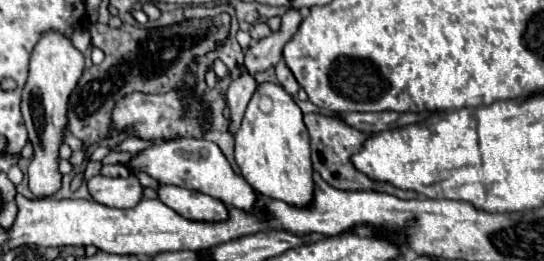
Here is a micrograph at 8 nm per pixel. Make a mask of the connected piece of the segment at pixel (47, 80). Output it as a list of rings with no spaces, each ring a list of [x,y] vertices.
[[[46,31],[36,43],[30,57],[30,73],[22,93],[22,115],[28,129],[28,139],[34,145],[34,159],[28,169],[30,191],[38,197],[48,197],[60,189],[62,175],[58,173],[58,147],[66,131],[66,107],[68,97],[80,81],[84,69],[84,55],[72,45],[72,41],[58,33]]]

